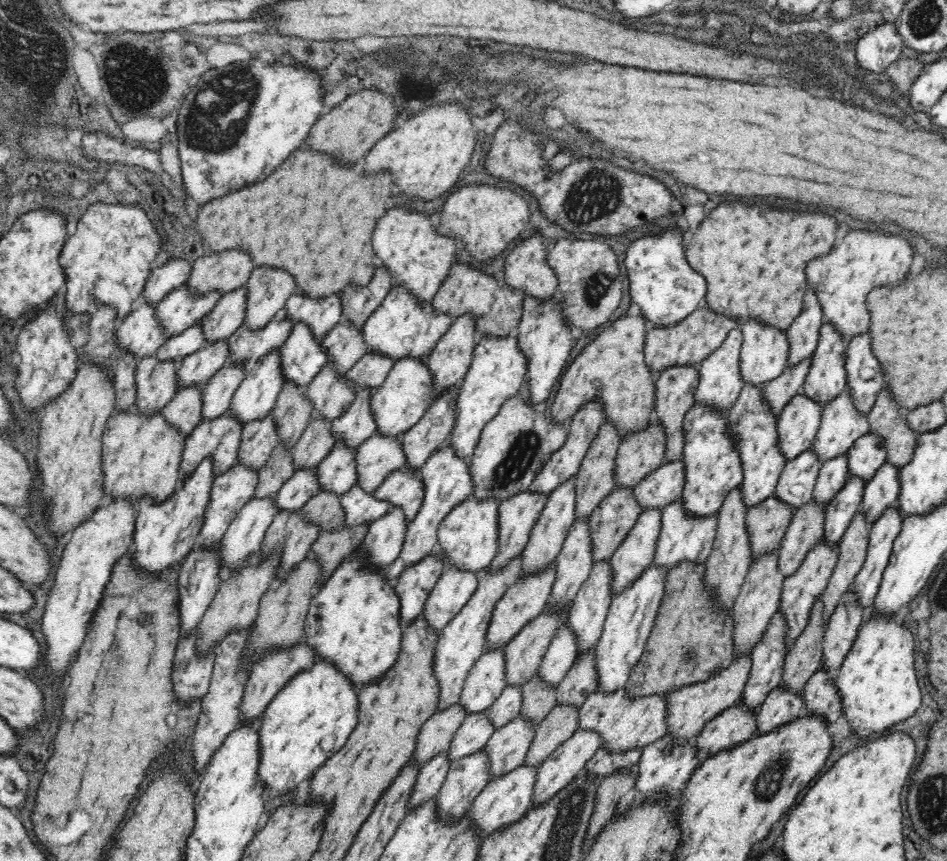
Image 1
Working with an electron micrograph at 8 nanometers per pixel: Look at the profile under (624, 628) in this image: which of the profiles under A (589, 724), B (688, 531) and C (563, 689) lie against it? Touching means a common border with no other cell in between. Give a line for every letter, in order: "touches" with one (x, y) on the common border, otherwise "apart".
A: touches (608, 692)
B: touches (659, 567)
C: touches (595, 670)

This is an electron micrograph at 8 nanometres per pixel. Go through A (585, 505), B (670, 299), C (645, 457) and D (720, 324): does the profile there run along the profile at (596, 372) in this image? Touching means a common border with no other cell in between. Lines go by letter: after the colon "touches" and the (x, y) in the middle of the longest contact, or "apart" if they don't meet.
A: touches (615, 429)
B: touches (645, 320)
C: touches (639, 431)
D: touches (643, 355)

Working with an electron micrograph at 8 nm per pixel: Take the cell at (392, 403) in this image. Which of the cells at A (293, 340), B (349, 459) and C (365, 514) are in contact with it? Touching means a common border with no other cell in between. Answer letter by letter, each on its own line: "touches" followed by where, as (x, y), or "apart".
A: apart
B: apart
C: apart

